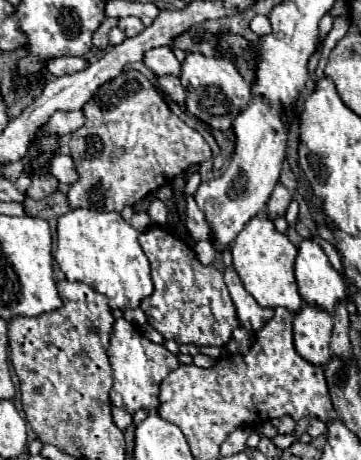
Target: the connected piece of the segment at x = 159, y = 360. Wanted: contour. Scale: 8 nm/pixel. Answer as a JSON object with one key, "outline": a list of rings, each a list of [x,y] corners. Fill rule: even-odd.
{"outline":[[[117,319],[111,333],[111,345],[109,345],[109,361],[113,367],[113,389],[111,389],[111,403],[115,407],[121,407],[129,413],[135,413],[139,409],[153,411],[157,409],[159,401],[159,385],[161,381],[177,369],[181,363],[177,355],[169,353],[163,345],[157,345],[155,355],[147,355],[147,349],[143,345],[143,335],[125,319]]]}

